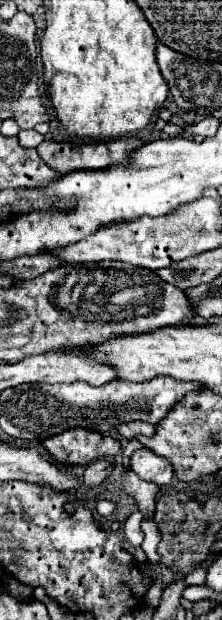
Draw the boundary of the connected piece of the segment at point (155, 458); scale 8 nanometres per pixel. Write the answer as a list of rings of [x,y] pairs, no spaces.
[[[140,449],[140,451],[136,451],[136,453],[132,455],[132,459],[130,459],[130,469],[132,469],[140,479],[152,481],[152,483],[156,483],[156,485],[168,485],[168,483],[172,481],[172,475],[174,475],[172,465],[170,465],[164,457],[152,453],[150,449]]]

